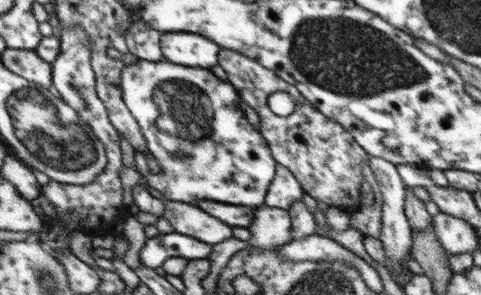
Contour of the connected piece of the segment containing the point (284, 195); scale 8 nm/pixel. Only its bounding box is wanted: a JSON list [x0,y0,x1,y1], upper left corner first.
[264,162,304,210]

